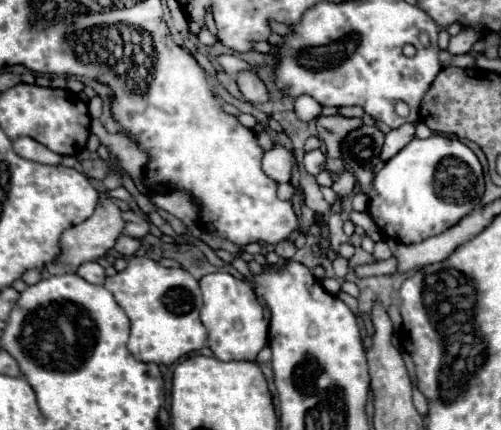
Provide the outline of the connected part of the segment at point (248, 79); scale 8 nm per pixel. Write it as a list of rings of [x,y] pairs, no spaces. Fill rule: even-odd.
[[[240,72],[236,76],[236,82],[238,82],[238,88],[240,88],[242,96],[248,102],[262,102],[262,100],[266,100],[266,86],[254,72]]]

